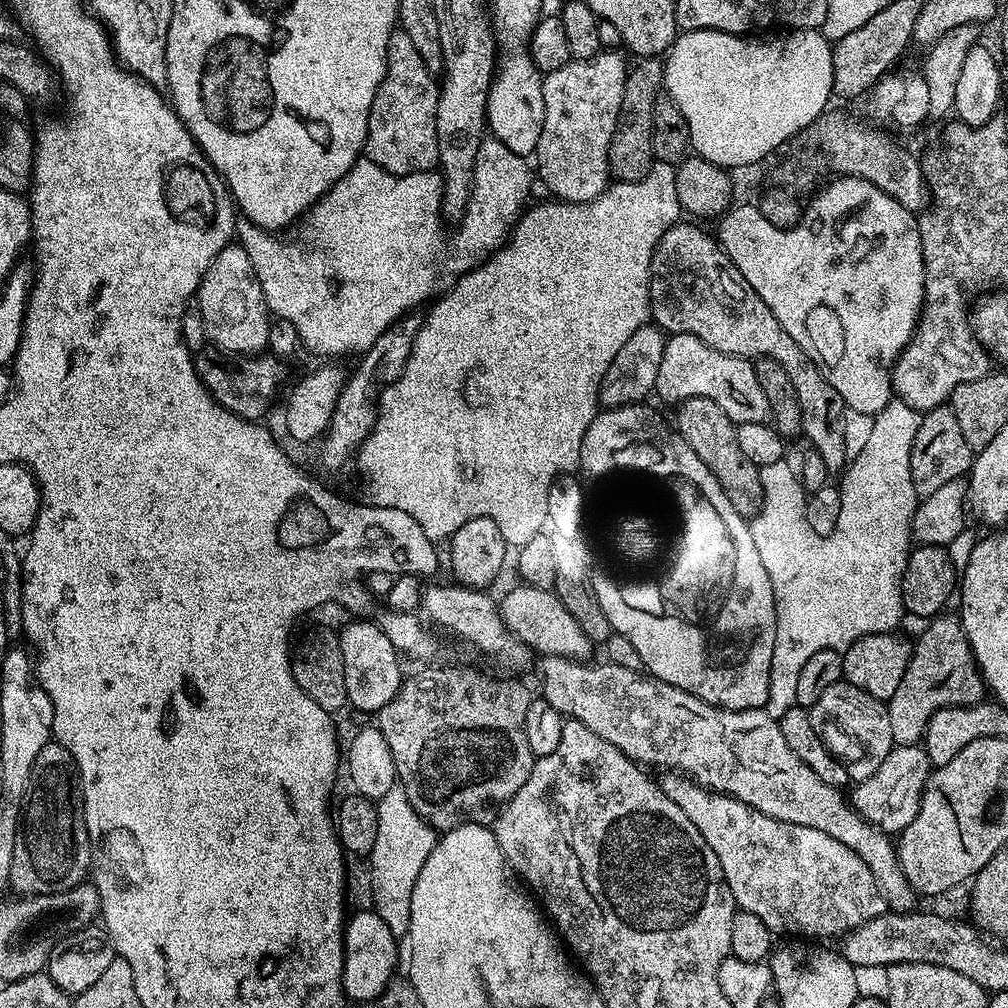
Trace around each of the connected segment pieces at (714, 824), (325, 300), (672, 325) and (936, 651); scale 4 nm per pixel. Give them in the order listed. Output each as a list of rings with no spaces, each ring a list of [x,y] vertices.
[[[664,774],[659,777],[660,789],[674,802],[674,806],[682,806],[682,811],[694,826],[698,826],[698,834],[706,838],[706,846],[718,854],[718,862],[722,866],[722,874],[732,891],[732,898],[737,909],[757,915],[773,934],[793,932],[796,936],[836,936],[870,922],[881,916],[886,910],[884,896],[878,890],[874,874],[870,874],[870,866],[858,858],[850,846],[842,846],[838,838],[826,834],[822,830],[814,830],[810,826],[798,826],[790,822],[782,822],[778,818],[770,818],[758,810],[754,810],[746,802],[735,800],[723,792],[714,792],[711,788],[701,788],[690,776],[683,774]]]
[[[491,134],[485,135],[484,140],[482,144],[478,148],[477,157],[474,162],[474,186],[471,190],[471,198],[470,202],[468,203],[467,210],[464,212],[463,218],[458,222],[457,228],[458,230],[453,234],[453,236],[446,237],[444,236],[444,232],[442,229],[440,229],[440,224],[442,225],[442,207],[441,204],[443,202],[444,198],[444,182],[442,179],[442,176],[439,171],[433,170],[431,172],[415,172],[414,174],[406,174],[405,176],[395,176],[394,173],[386,171],[385,168],[382,166],[378,166],[376,163],[374,163],[372,160],[367,158],[361,158],[356,161],[356,165],[352,167],[347,174],[341,178],[341,180],[338,181],[332,189],[325,194],[324,196],[320,197],[319,200],[316,201],[315,204],[312,205],[311,208],[308,209],[307,212],[304,213],[302,219],[299,221],[298,229],[300,228],[300,233],[297,234],[296,240],[279,240],[281,237],[279,235],[273,234],[271,232],[267,232],[265,228],[259,228],[254,222],[250,222],[249,220],[245,220],[243,218],[237,219],[236,221],[236,236],[238,237],[238,243],[241,248],[244,248],[246,250],[246,254],[250,254],[250,262],[254,266],[254,274],[258,278],[258,282],[262,286],[262,294],[266,298],[266,302],[268,303],[268,310],[269,313],[273,317],[276,316],[280,320],[285,320],[286,323],[289,324],[290,327],[293,328],[294,331],[296,331],[296,336],[298,339],[301,340],[302,343],[305,344],[306,347],[309,348],[310,351],[313,352],[316,356],[324,356],[320,358],[336,358],[332,356],[342,356],[346,352],[356,352],[355,354],[363,354],[367,352],[368,348],[370,346],[374,346],[374,342],[378,342],[378,338],[380,335],[383,334],[383,332],[391,326],[391,324],[395,324],[396,321],[402,319],[402,317],[409,315],[413,310],[416,310],[416,307],[419,306],[420,303],[423,302],[424,299],[427,298],[428,295],[431,294],[431,292],[434,292],[437,290],[439,284],[441,284],[441,289],[448,289],[456,282],[457,279],[460,279],[461,276],[464,276],[466,273],[471,272],[473,269],[475,269],[478,265],[483,264],[488,254],[491,254],[493,252],[496,252],[497,249],[504,246],[504,244],[507,243],[508,238],[511,235],[511,232],[516,226],[517,221],[520,219],[520,217],[523,215],[523,212],[525,211],[525,208],[527,207],[527,204],[529,203],[528,196],[530,194],[530,190],[532,188],[532,176],[534,180],[534,172],[532,169],[532,172],[528,166],[529,161],[523,157],[518,155],[516,152],[510,150],[508,146],[506,146],[500,139],[498,139],[496,136],[493,136]]]
[[[677,222],[666,230],[658,242],[658,246],[652,255],[652,275],[648,278],[648,303],[650,305],[650,316],[653,321],[665,333],[668,334],[694,334],[706,346],[718,350],[722,354],[740,356],[743,360],[753,362],[762,358],[770,358],[778,362],[790,374],[790,382],[794,386],[794,394],[798,394],[798,406],[802,410],[802,436],[808,439],[811,451],[816,452],[826,462],[829,473],[836,474],[845,467],[849,459],[846,454],[846,430],[844,429],[844,399],[826,382],[819,363],[813,360],[811,355],[782,330],[782,322],[774,318],[774,310],[758,298],[754,286],[742,278],[738,266],[730,262],[730,258],[720,247],[715,239],[712,240],[699,228],[699,223],[688,222],[684,224]]]
[[[941,614],[929,619],[924,633],[914,640],[912,657],[906,666],[906,674],[902,674],[902,686],[894,690],[894,694],[886,702],[890,714],[890,734],[892,743],[896,746],[910,746],[920,744],[924,739],[924,730],[928,727],[928,720],[938,710],[943,708],[968,708],[972,704],[981,703],[986,696],[984,677],[980,675],[980,667],[972,653],[970,642],[960,624],[959,615]]]

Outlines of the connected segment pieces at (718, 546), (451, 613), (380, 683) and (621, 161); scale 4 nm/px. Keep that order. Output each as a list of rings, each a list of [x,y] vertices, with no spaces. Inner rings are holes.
[[[647,403],[627,404],[621,408],[604,408],[597,411],[595,418],[586,430],[586,438],[582,438],[582,454],[579,467],[584,468],[583,479],[590,489],[590,496],[596,499],[596,516],[600,519],[600,528],[604,531],[604,552],[608,557],[600,569],[595,569],[592,585],[598,594],[598,603],[610,618],[613,633],[630,638],[634,650],[642,658],[647,675],[666,682],[675,688],[686,690],[726,710],[750,710],[763,708],[770,694],[770,662],[774,658],[774,642],[776,641],[776,603],[774,590],[770,586],[770,574],[766,574],[766,566],[762,566],[762,557],[758,555],[758,546],[754,546],[752,529],[749,521],[730,506],[730,498],[722,494],[722,486],[710,474],[708,467],[690,450],[684,439],[674,434],[673,429],[655,412],[647,408]]]
[[[451,582],[452,584],[436,584],[433,588],[430,586],[424,588],[424,598],[422,601],[422,612],[425,617],[429,616],[436,624],[441,624],[442,627],[448,630],[454,630],[464,640],[469,640],[476,648],[481,648],[488,656],[493,656],[496,660],[501,660],[504,664],[509,664],[512,668],[524,668],[534,659],[530,649],[513,634],[511,630],[504,624],[504,619],[500,616],[500,609],[495,599],[484,596],[483,591],[474,588],[465,588],[459,583]]]
[[[360,618],[364,620],[352,620],[344,629],[339,629],[340,649],[342,650],[342,666],[346,674],[346,694],[348,695],[348,704],[356,707],[360,712],[372,712],[378,714],[382,710],[382,706],[386,706],[386,702],[390,702],[390,698],[394,698],[394,694],[398,694],[402,683],[402,675],[400,676],[400,663],[402,657],[397,652],[394,642],[390,642],[390,638],[386,638],[386,634],[380,629],[379,623],[368,621],[368,618]]]
[[[640,58],[635,63],[626,78],[622,113],[608,148],[609,173],[621,183],[644,180],[656,161],[653,154],[653,118],[656,100],[662,96],[664,88],[664,60]]]

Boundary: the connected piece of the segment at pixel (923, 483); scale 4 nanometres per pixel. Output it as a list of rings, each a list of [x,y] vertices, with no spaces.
[[[951,407],[931,408],[923,413],[918,434],[914,437],[914,446],[910,454],[910,478],[914,482],[917,497],[923,498],[942,490],[948,482],[967,477],[972,471],[974,451],[967,444],[958,418]]]

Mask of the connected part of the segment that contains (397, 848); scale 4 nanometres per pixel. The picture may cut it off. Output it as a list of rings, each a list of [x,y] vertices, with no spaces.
[[[395,786],[382,794],[382,798],[375,801],[375,806],[378,810],[378,838],[370,857],[371,907],[397,938],[404,938],[410,926],[410,898],[414,898],[414,882],[418,882],[418,874],[422,874],[422,866],[426,866],[430,850],[434,850],[438,833],[421,818],[414,806],[410,806],[410,798],[406,798],[406,790],[402,787]]]

